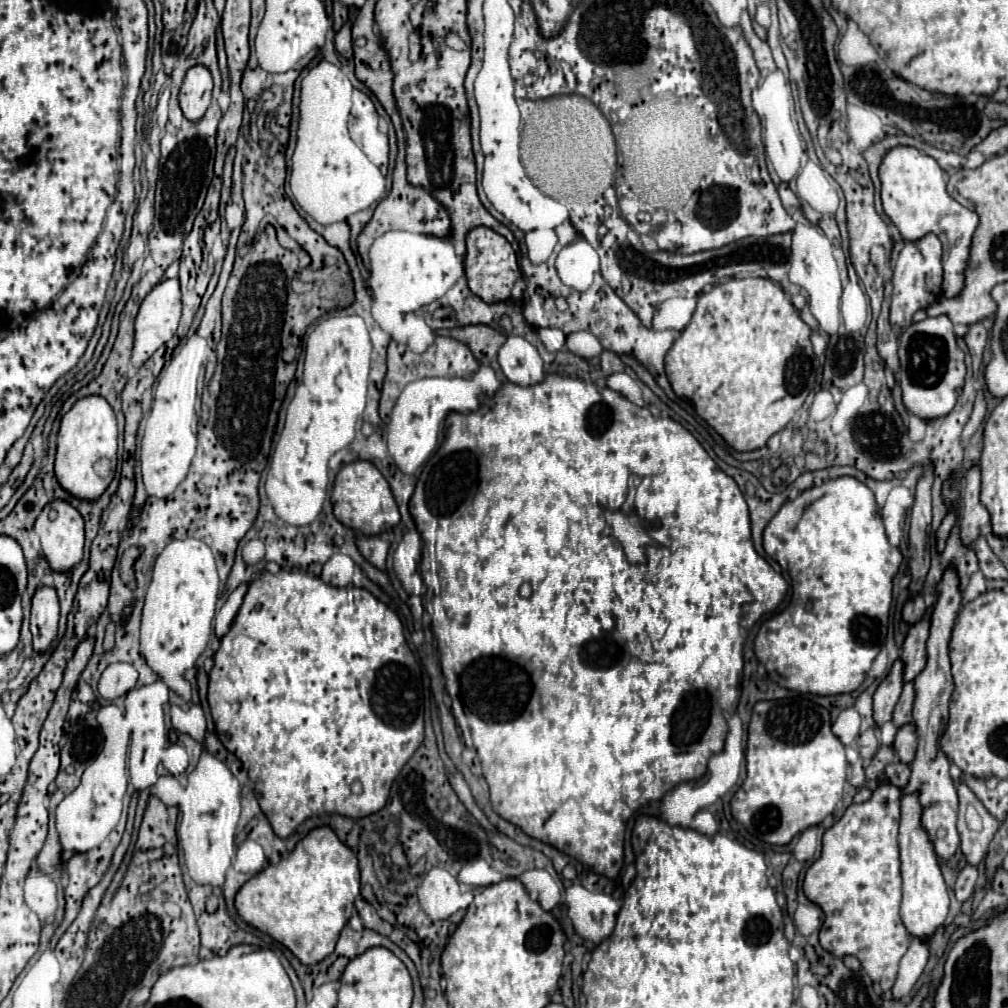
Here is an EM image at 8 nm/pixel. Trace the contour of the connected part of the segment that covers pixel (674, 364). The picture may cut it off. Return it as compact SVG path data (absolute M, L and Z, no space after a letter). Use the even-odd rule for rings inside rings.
M729 279L697 299L697 309L689 325L681 331L665 357L667 379L673 391L679 397L691 399L697 415L735 451L755 451L765 447L767 439L795 417L811 389L817 387L813 369L815 353L809 333L807 323L799 317L799 311L791 305L787 293L783 293L771 279Z

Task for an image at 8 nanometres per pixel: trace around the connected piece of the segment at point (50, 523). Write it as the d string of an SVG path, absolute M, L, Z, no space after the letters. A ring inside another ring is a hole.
M55 499L45 509L35 521L35 533L41 539L41 547L45 553L45 559L49 561L51 569L73 569L83 557L83 541L85 541L85 523L81 513L67 501Z

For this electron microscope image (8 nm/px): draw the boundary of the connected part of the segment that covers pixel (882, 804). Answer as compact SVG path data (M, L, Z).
M889 781L879 783L871 799L861 805L851 805L843 817L825 831L821 857L807 869L803 879L805 897L819 905L825 913L823 925L819 929L819 943L825 951L835 957L855 955L861 961L861 967L867 971L871 981L879 983L885 991L893 987L899 959L905 955L911 935L905 929L899 917L901 903L901 875L899 875L899 845L897 845L897 827L899 827L899 797L901 791Z

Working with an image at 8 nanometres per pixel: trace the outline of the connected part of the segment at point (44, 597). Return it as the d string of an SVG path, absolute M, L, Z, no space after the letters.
M39 587L31 605L31 633L33 649L45 651L57 637L59 623L59 597L53 587Z

